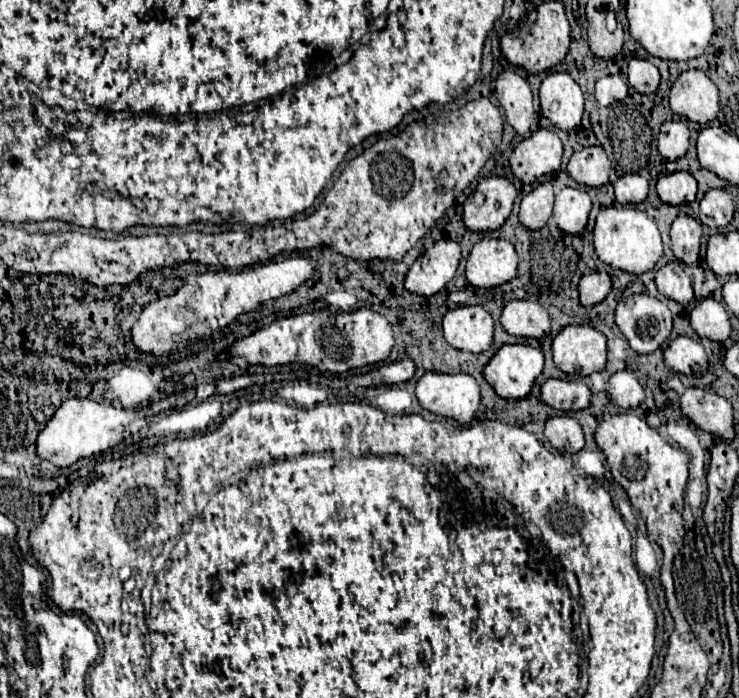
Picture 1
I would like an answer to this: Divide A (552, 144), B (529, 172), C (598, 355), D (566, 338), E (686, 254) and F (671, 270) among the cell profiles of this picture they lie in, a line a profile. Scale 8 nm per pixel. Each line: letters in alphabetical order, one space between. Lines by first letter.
A B
C D
E
F

